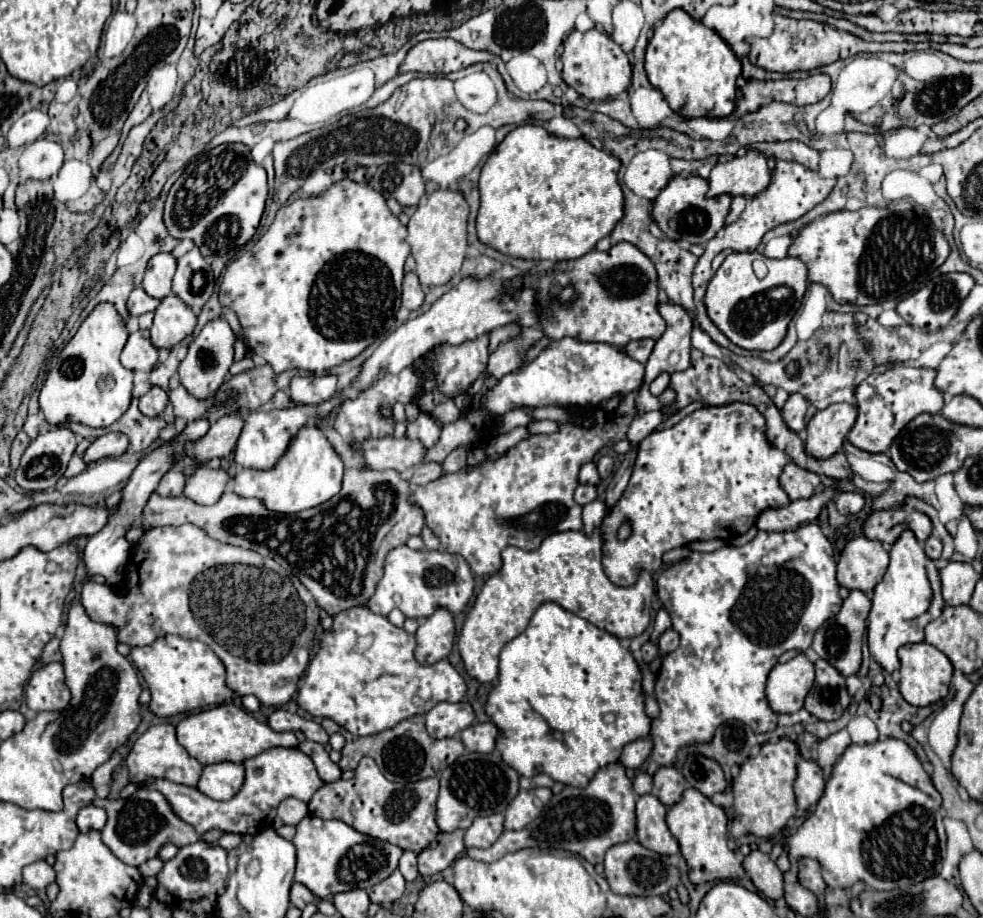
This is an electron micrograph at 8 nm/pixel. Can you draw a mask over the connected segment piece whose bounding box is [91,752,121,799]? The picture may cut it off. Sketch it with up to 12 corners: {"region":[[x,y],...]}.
{"region":[[118,752],[92,774],[97,797],[107,798],[114,769],[121,762]]}

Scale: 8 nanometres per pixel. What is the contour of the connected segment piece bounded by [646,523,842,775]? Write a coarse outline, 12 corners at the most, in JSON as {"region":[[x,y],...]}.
{"region":[[816,523],[690,553],[656,593],[680,645],[646,771],[724,721],[840,611]]}

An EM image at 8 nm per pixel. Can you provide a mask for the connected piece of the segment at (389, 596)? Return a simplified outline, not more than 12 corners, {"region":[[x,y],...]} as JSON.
{"region":[[400,545],[366,607],[406,619],[466,609],[464,557]]}

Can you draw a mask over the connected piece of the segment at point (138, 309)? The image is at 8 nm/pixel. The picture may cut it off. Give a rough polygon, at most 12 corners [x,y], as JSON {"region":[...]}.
{"region":[[136,287],[128,299],[130,317],[140,317],[160,305]]}

